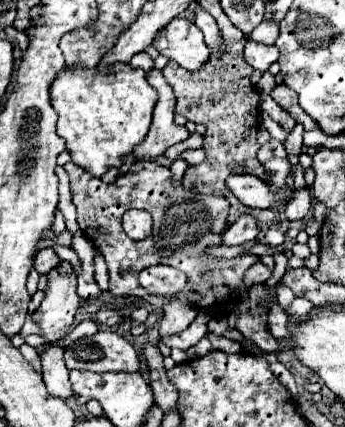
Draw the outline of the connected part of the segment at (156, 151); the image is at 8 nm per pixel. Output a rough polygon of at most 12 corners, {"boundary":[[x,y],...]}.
{"boundary":[[161,70],[147,82],[159,92],[145,140],[133,150],[137,160],[163,156],[189,138],[173,122],[175,94]]}

